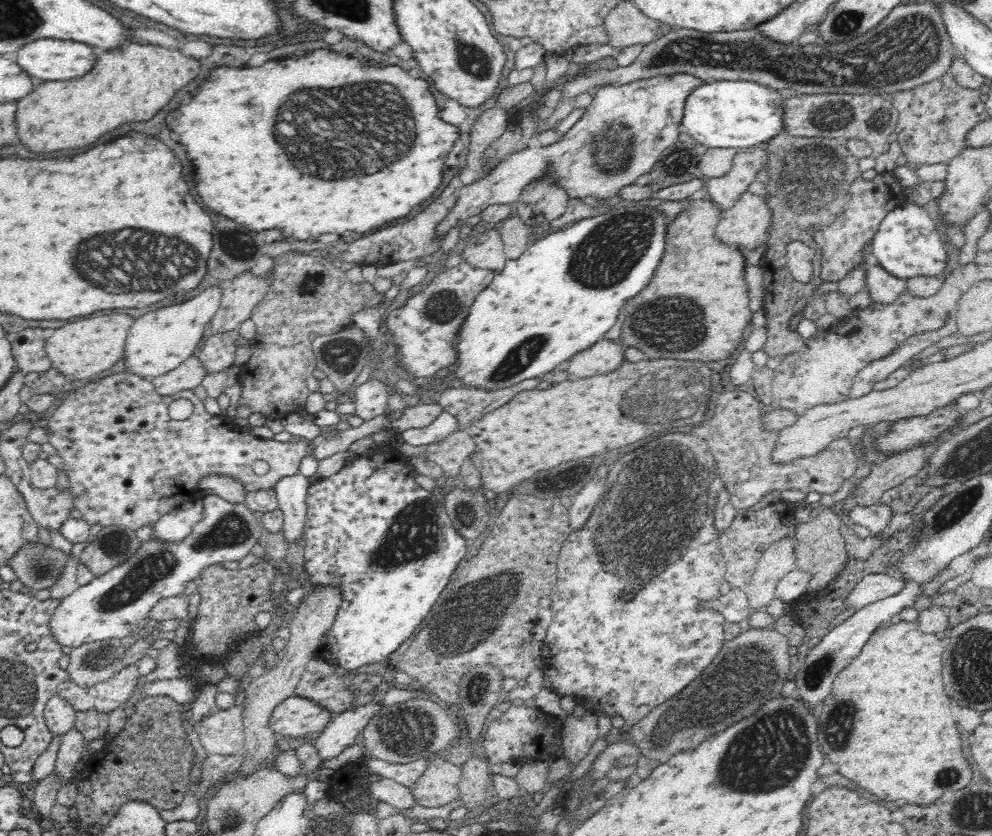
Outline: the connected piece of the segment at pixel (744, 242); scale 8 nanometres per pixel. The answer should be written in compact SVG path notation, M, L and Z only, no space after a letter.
M746 191L732 208L722 209L714 235L722 242L734 242L739 249L752 250L766 244L771 219L772 210L765 198Z

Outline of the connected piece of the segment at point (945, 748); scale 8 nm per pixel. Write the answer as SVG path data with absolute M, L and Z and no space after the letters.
M895 619L888 628L882 626L872 634L860 656L836 676L830 696L824 700L818 720L822 752L838 764L842 776L886 802L908 800L916 804L930 804L944 792L960 790L972 780L972 770L962 754L960 734L950 714L952 700L944 690L942 652L944 646L940 638L920 632L918 621Z

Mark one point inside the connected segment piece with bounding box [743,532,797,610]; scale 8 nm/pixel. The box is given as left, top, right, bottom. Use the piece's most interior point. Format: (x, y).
(778, 559)

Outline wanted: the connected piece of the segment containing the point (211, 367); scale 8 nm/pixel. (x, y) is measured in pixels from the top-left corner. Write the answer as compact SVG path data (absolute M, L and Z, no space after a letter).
M238 330L207 334L196 351L196 355L200 357L200 361L206 369L206 374L224 371L233 364L238 348L236 340L240 337Z

